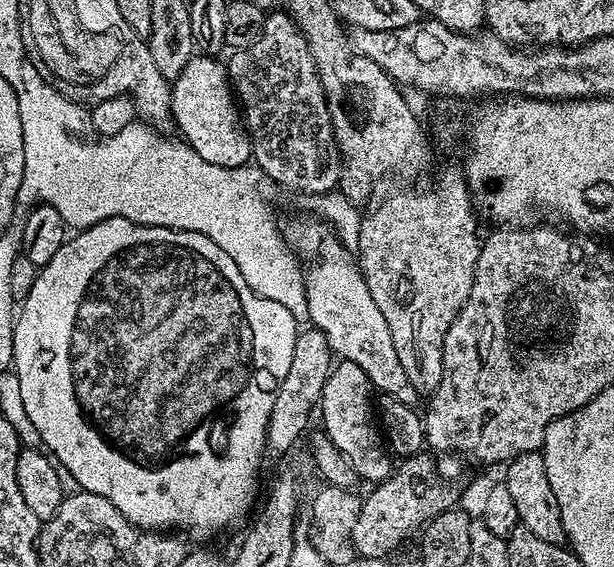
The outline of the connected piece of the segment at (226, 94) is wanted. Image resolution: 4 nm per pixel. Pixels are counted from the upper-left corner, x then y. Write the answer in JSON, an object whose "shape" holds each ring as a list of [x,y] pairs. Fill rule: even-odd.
{"shape":[[[194,56],[179,76],[171,82],[173,92],[172,119],[181,129],[180,137],[207,164],[223,168],[244,166],[252,159],[253,144],[243,125],[243,114],[235,97],[226,63],[213,56]]]}

